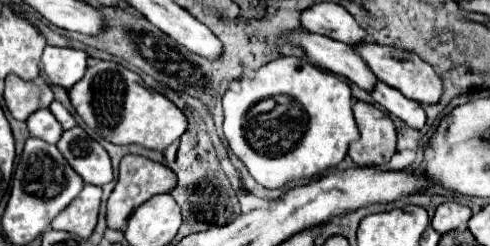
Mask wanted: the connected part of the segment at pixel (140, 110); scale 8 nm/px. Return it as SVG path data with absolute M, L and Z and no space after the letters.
M99 61L85 71L85 77L69 89L69 99L77 115L103 139L115 145L137 143L163 151L187 129L187 117L165 95L143 85L141 77L115 61Z

